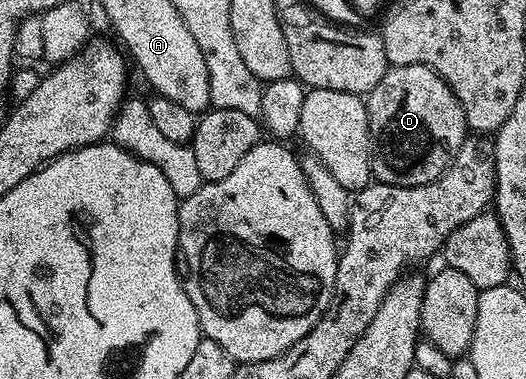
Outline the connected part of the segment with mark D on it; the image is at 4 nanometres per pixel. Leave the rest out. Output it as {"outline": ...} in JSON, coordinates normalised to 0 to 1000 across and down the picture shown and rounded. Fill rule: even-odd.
{"outline":[[[787,169],[785,174],[738,177],[736,190],[724,206],[724,216],[717,216],[717,227],[709,227],[709,237],[696,245],[694,272],[698,277],[702,354],[705,356],[705,462],[722,485],[745,485],[757,496],[768,496],[770,491],[808,491],[808,480],[823,480],[856,438],[857,420],[873,404],[873,391],[878,385],[882,369],[890,367],[892,340],[876,269],[861,248],[857,230],[816,174]]]}

